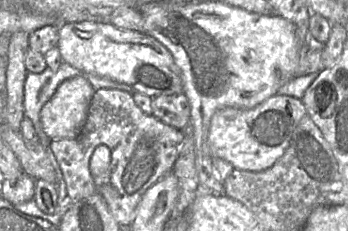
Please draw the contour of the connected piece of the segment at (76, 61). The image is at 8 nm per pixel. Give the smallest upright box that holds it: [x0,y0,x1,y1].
[58,21,183,98]

